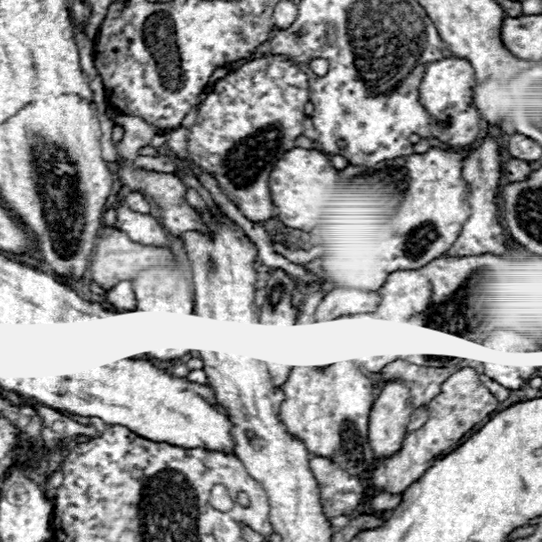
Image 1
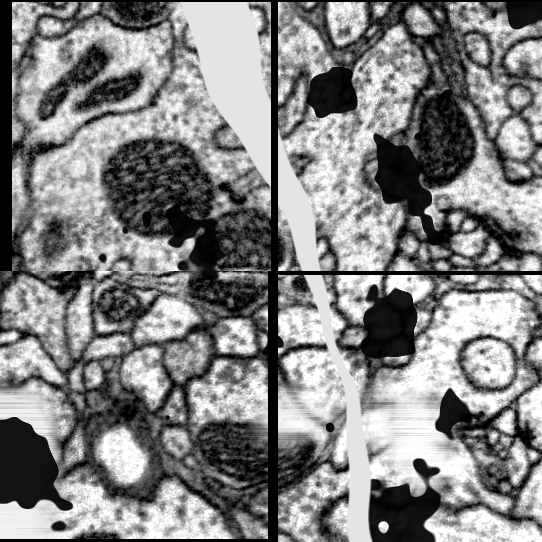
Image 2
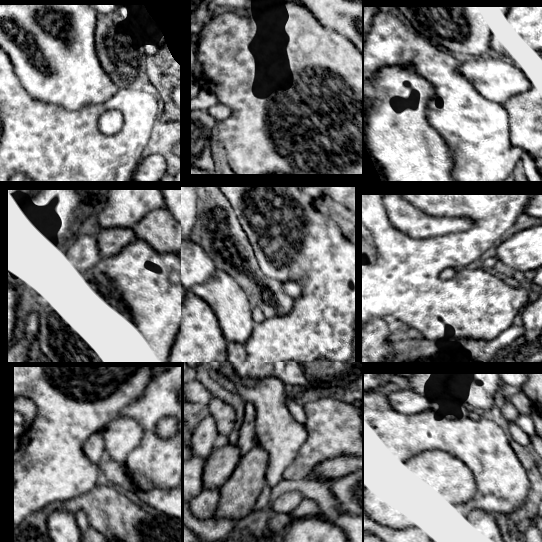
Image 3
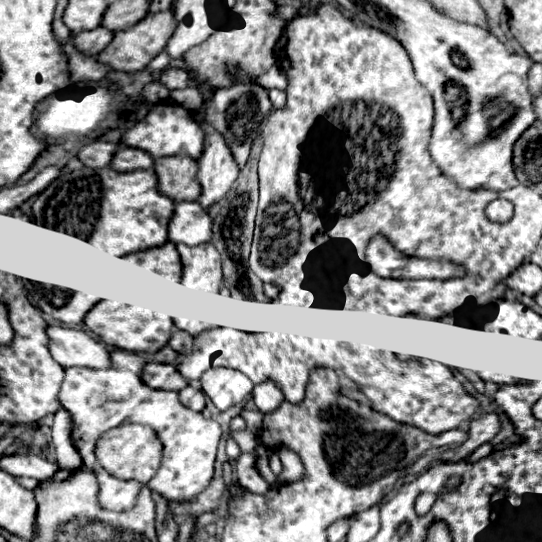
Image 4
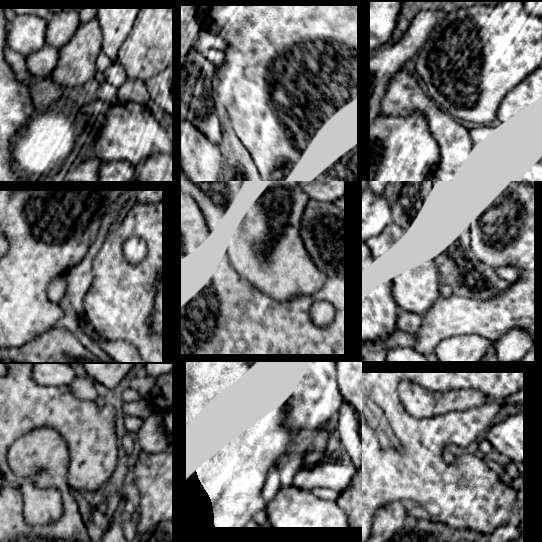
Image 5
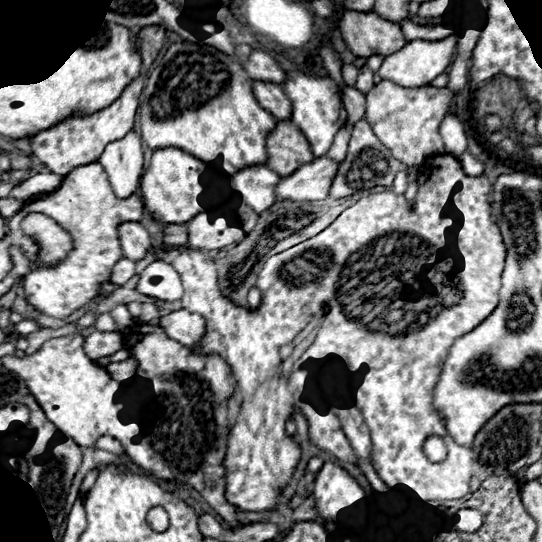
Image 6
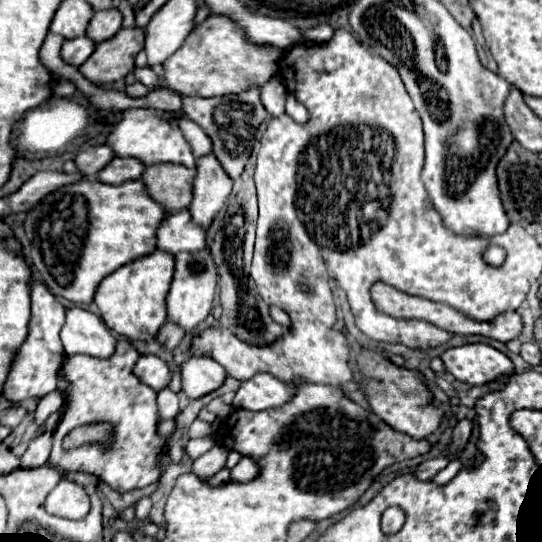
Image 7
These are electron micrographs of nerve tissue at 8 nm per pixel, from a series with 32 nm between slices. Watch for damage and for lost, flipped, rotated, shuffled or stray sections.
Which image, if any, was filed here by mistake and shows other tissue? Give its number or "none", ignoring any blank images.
1

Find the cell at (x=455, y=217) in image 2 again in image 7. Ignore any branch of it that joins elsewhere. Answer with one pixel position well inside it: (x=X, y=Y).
(x=247, y=470)

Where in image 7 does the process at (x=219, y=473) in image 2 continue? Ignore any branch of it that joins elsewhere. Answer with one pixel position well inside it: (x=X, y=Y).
(x=84, y=229)

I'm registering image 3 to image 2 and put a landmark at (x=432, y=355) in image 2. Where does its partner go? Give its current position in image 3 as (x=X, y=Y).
(x=420, y=428)

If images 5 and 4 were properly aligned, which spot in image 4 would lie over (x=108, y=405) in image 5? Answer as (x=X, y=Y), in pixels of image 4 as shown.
(x=214, y=423)

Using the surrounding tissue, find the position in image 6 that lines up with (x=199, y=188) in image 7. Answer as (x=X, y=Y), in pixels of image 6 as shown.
(x=300, y=175)

